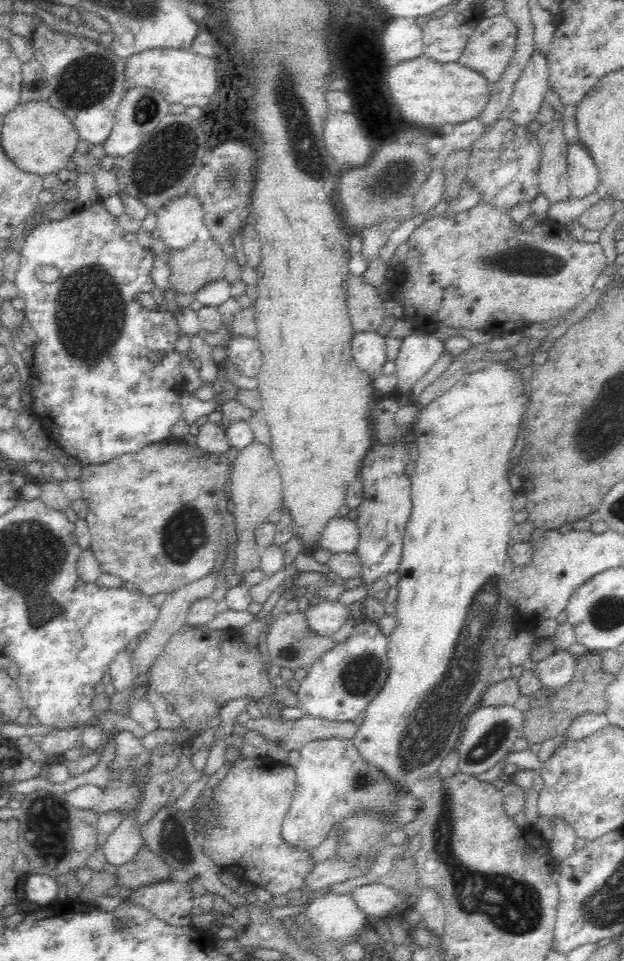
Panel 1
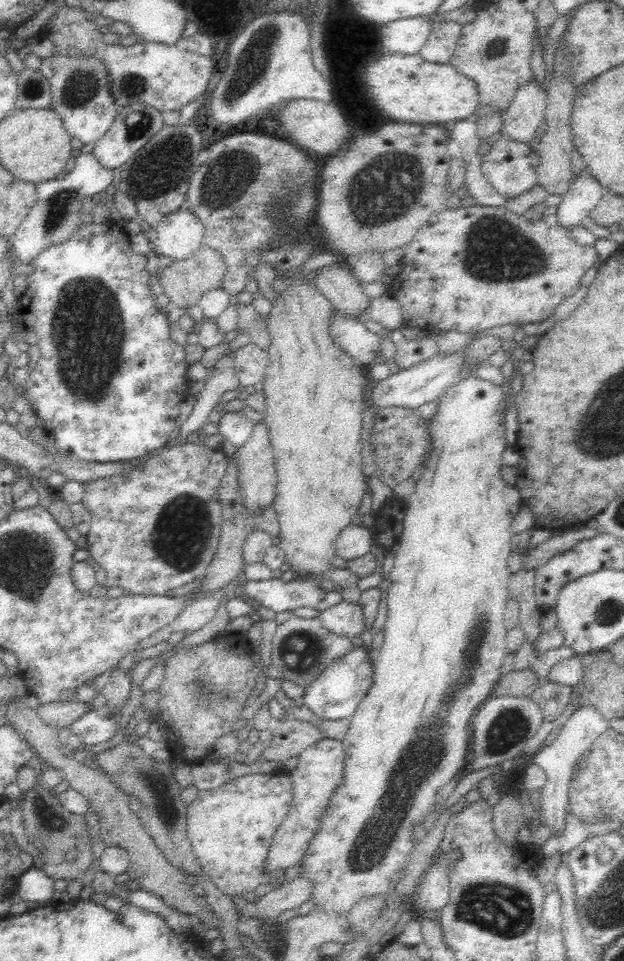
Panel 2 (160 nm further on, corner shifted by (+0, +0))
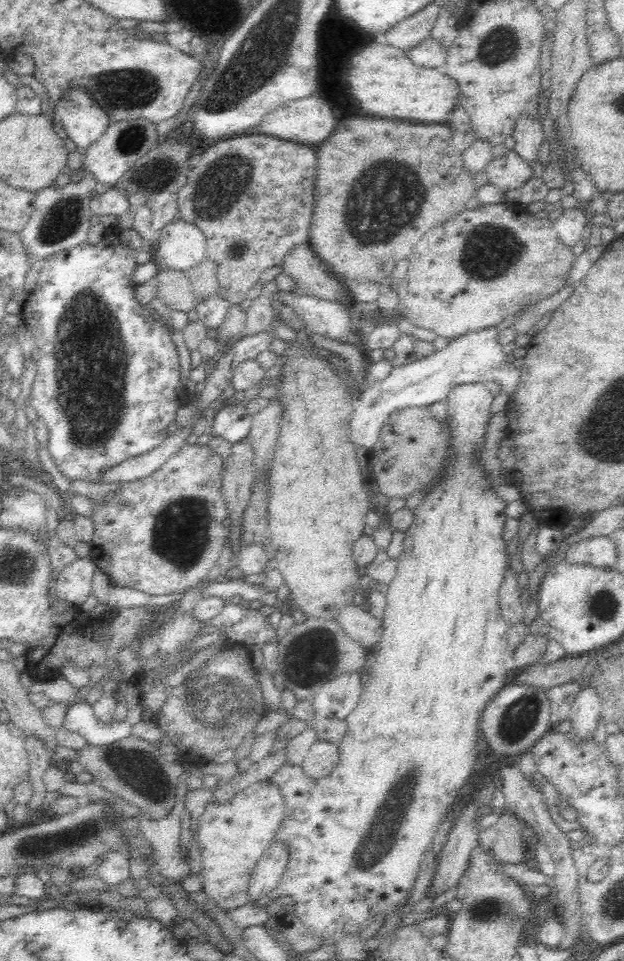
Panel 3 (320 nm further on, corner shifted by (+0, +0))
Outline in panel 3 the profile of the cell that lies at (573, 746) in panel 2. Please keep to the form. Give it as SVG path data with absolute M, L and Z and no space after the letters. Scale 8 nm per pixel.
M590 682L581 686L576 694L570 709L570 722L572 723L572 735L580 739L592 737L598 724L598 718L602 715L604 703L599 694L591 687Z

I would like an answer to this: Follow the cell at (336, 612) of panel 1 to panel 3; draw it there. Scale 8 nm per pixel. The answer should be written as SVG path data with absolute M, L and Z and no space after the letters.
M356 603L340 610L335 616L335 621L352 640L371 652L375 651L376 644L383 635L383 622L380 618L364 611L359 603Z

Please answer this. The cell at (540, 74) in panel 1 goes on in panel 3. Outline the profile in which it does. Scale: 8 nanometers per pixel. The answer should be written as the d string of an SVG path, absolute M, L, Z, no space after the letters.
M522 115L514 127L510 145L520 158L531 165L537 160L538 152L540 152L544 140L542 123L540 123L539 118L532 119L532 117Z

